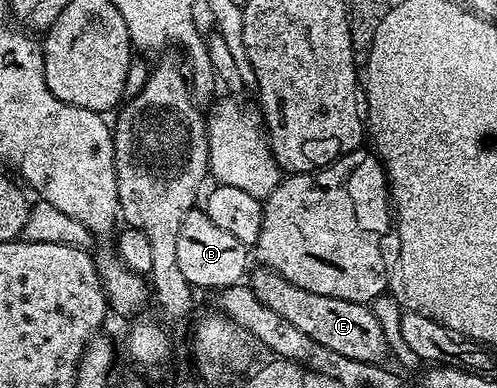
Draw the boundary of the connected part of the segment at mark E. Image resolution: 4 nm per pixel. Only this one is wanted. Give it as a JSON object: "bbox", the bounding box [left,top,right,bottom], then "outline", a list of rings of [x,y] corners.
{"bbox":[247,265,385,364],"outline":[[[258,265],[256,269],[247,278],[250,289],[267,309],[277,312],[288,323],[295,324],[299,332],[305,332],[332,352],[339,352],[341,356],[350,357],[351,360],[372,364],[384,356],[385,330],[381,327],[380,320],[369,311],[368,305],[331,296],[319,296],[315,292],[307,292],[307,288],[299,288],[283,280],[279,272],[269,270],[266,266]]]}

